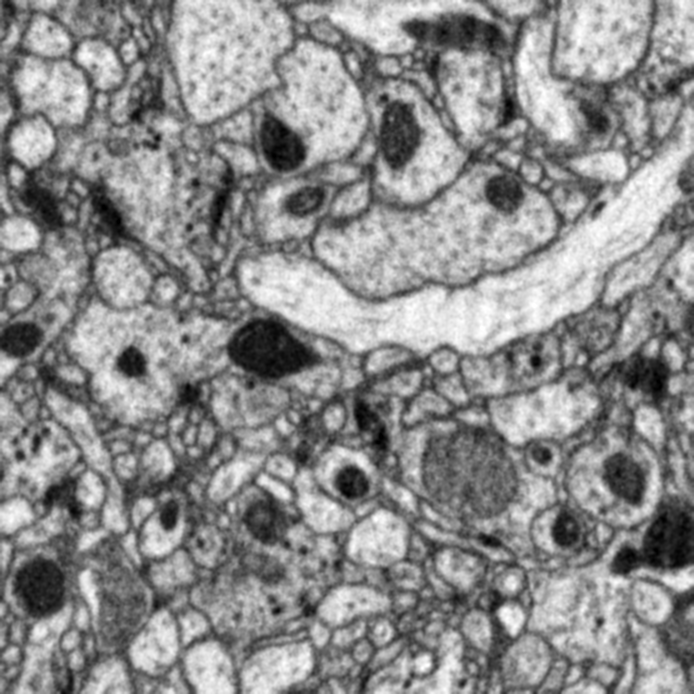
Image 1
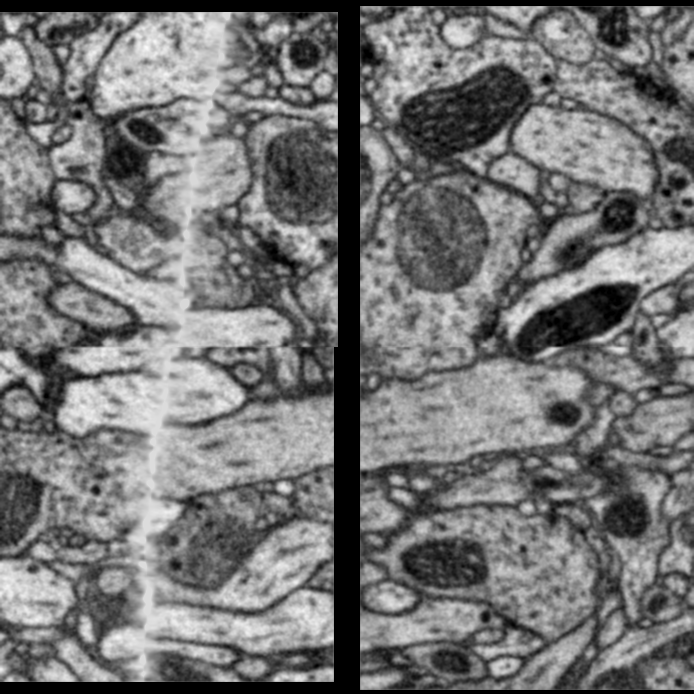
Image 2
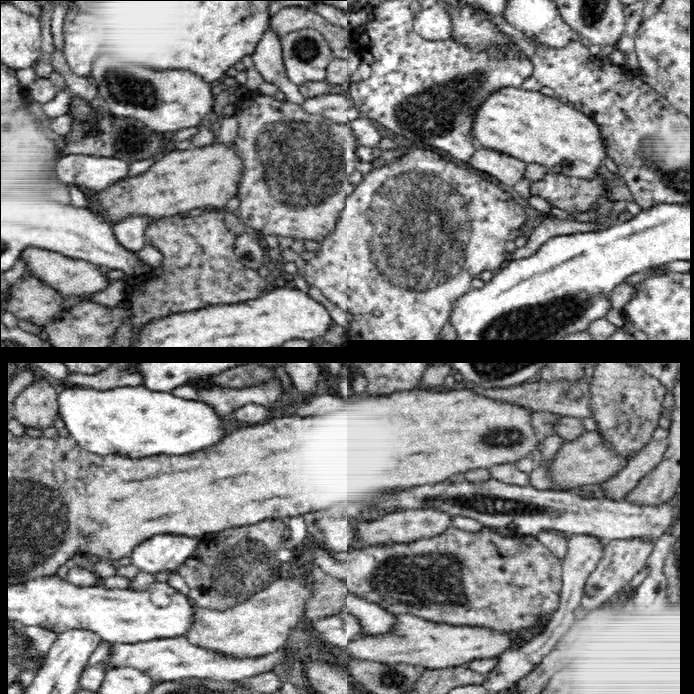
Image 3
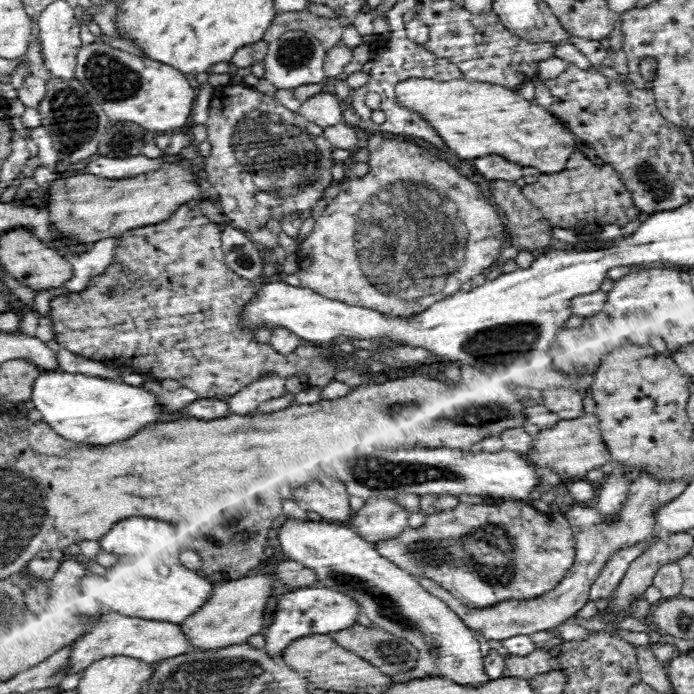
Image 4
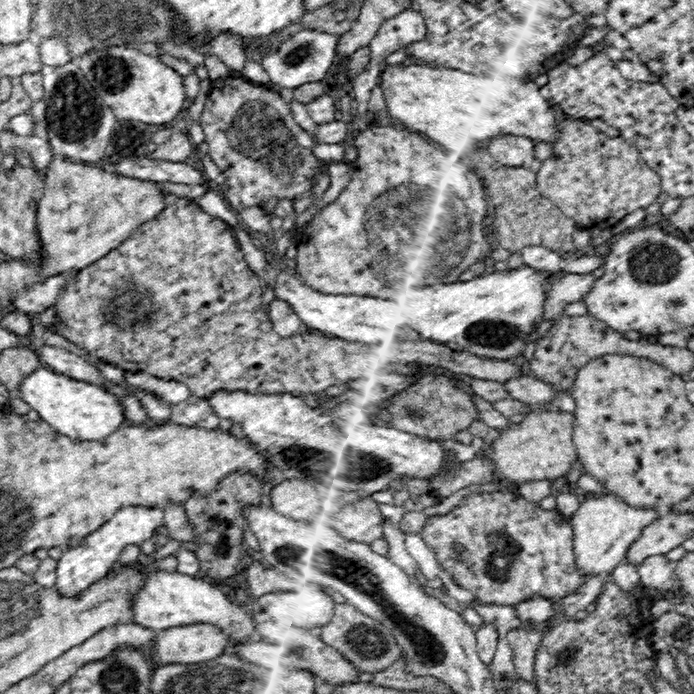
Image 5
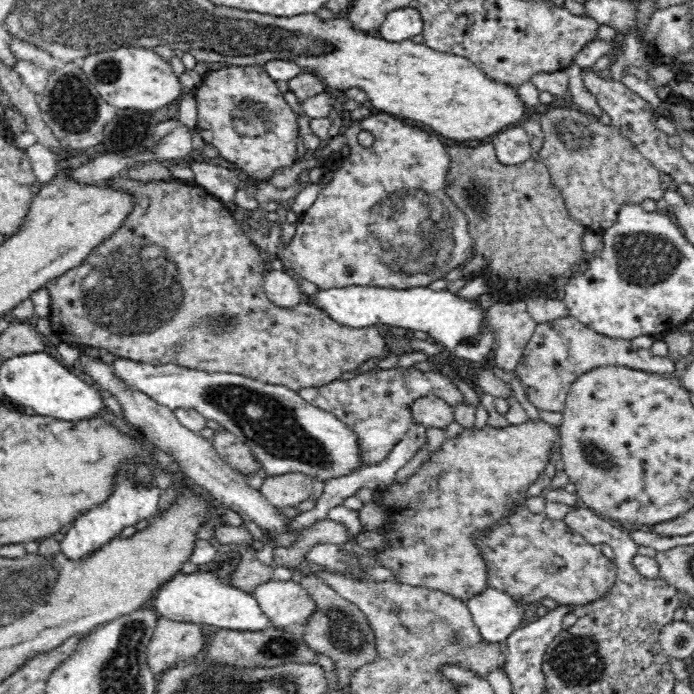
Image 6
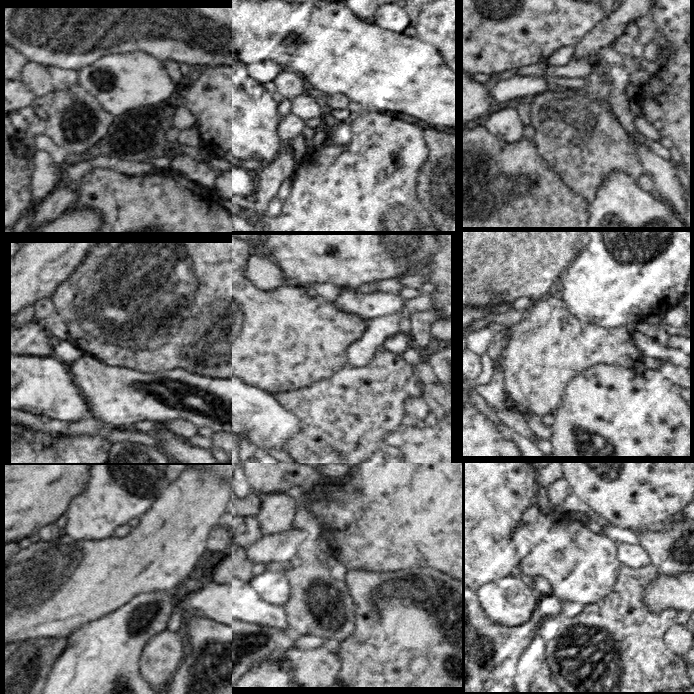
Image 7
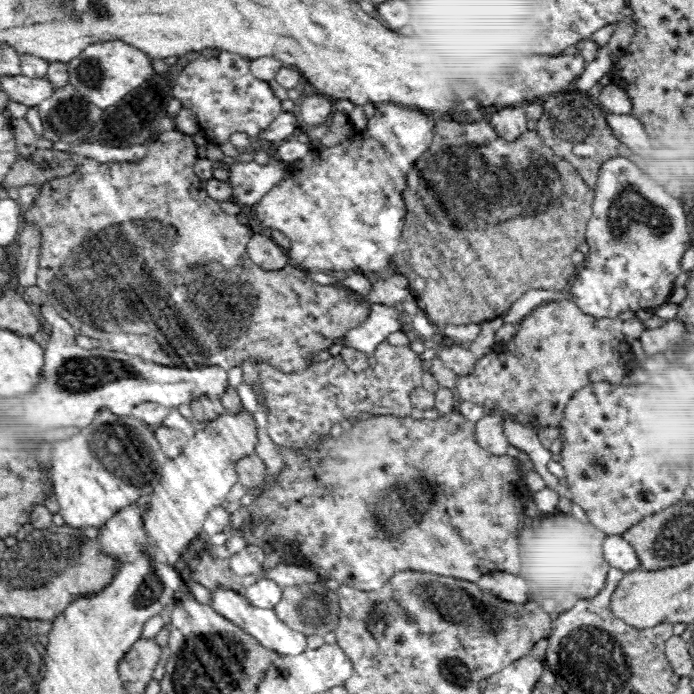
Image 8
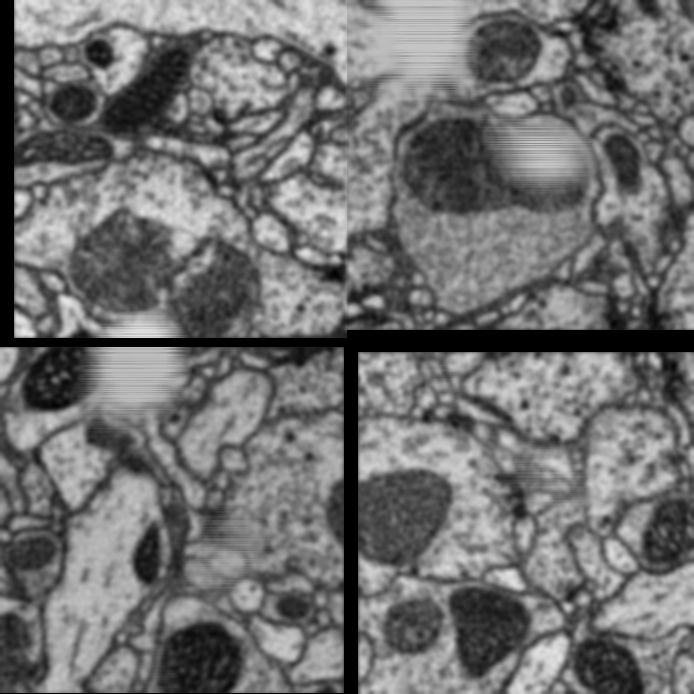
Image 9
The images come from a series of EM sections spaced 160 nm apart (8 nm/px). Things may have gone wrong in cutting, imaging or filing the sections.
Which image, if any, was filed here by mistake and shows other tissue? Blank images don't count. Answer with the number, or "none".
1

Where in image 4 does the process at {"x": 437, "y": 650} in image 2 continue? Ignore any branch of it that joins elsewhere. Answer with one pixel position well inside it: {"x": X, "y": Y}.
{"x": 390, "y": 654}

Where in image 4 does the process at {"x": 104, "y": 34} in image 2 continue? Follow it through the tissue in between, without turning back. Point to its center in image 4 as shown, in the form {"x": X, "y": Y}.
{"x": 60, "y": 31}

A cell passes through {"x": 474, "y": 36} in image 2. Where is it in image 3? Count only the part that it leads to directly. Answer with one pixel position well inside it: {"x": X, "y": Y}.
{"x": 434, "y": 23}

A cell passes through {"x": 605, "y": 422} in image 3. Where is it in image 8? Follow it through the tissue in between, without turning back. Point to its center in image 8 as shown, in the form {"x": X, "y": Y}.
{"x": 627, "y": 448}

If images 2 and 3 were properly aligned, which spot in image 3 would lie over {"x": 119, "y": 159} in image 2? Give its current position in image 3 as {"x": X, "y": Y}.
{"x": 130, "y": 141}

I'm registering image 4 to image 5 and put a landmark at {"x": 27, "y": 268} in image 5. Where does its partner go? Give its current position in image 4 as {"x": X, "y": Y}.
{"x": 21, "y": 266}

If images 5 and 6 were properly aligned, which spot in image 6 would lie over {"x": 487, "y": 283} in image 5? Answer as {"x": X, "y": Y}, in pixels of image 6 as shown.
{"x": 485, "y": 289}

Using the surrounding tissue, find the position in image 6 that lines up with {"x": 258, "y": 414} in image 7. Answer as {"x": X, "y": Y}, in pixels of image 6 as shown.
{"x": 270, "y": 411}

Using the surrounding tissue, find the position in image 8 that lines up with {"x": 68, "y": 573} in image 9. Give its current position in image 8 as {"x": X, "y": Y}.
{"x": 72, "y": 574}

